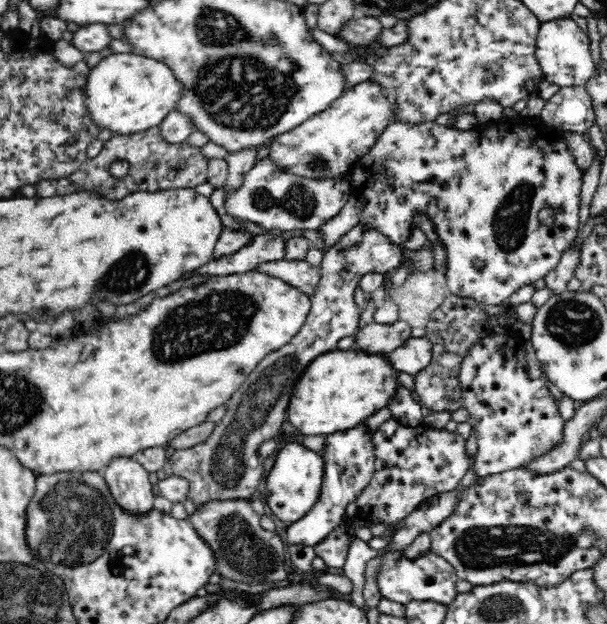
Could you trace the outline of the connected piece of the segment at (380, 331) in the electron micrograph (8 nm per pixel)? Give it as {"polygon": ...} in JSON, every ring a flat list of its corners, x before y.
{"polygon":[[400,318,391,324,363,323,355,334,354,348,385,355,411,337,411,325]]}

